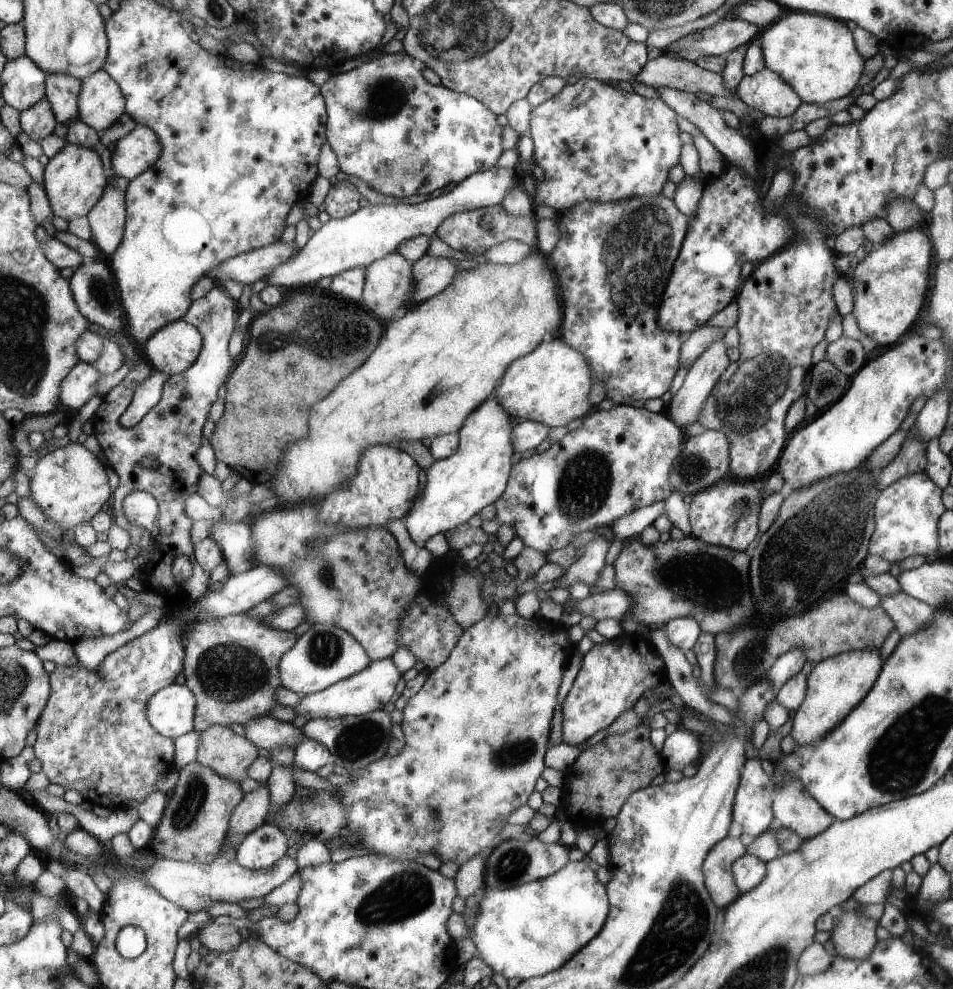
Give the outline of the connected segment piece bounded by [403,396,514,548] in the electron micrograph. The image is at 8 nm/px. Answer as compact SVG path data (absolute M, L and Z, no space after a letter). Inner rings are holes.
M491 396L486 399L461 426L457 452L448 458L438 459L427 470L426 490L403 518L416 546L424 548L425 542L435 534L447 533L466 523L505 492L514 450L510 417L497 398Z

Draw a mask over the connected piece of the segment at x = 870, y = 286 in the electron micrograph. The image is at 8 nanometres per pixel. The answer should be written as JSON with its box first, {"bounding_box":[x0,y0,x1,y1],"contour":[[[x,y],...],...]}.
{"bounding_box":[848,226,934,348],"contour":[[[917,226],[895,232],[882,246],[873,249],[858,263],[848,279],[852,285],[855,306],[852,311],[859,328],[872,336],[878,345],[889,348],[916,322],[924,292],[928,292],[928,270],[934,256],[930,238]]]}

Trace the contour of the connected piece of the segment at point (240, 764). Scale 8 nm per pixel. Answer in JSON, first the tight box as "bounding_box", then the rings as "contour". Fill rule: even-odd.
{"bounding_box":[196,725,258,783],"contour":[[[212,725],[200,734],[196,761],[235,783],[244,780],[246,769],[258,757],[258,747],[229,726]]]}

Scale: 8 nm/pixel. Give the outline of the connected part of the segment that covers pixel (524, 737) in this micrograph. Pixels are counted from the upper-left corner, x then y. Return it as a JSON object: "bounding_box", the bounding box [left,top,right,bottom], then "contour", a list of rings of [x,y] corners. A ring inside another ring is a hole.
{"bounding_box":[334,612,572,865],"contour":[[[497,612],[495,616],[486,615],[482,620],[464,630],[464,636],[457,642],[456,648],[450,653],[445,664],[431,672],[422,689],[408,700],[408,704],[403,709],[401,728],[405,736],[405,746],[402,754],[395,758],[390,758],[386,754],[379,761],[364,768],[348,771],[353,780],[343,785],[336,785],[340,789],[334,796],[341,802],[347,820],[342,838],[356,845],[362,844],[364,849],[374,852],[372,855],[386,855],[395,860],[417,859],[417,852],[436,850],[442,855],[443,861],[453,860],[459,865],[481,853],[482,849],[488,848],[498,836],[498,832],[502,830],[506,816],[514,808],[520,808],[528,802],[530,794],[534,792],[536,780],[540,778],[542,770],[547,767],[544,766],[544,754],[549,752],[548,736],[550,736],[550,724],[552,724],[552,716],[556,708],[556,694],[562,682],[562,672],[570,658],[570,648],[572,648],[572,642],[562,623],[552,622],[539,616],[528,620],[518,614],[503,615]]]}

